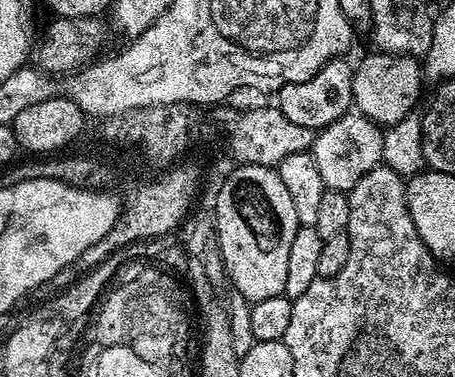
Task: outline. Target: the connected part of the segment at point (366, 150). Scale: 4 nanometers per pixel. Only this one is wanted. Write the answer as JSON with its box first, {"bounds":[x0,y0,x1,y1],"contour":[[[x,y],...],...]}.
{"bounds":[312,112,384,191],"contour":[[[360,112],[345,113],[336,123],[317,130],[312,152],[316,167],[320,167],[320,179],[324,179],[327,190],[349,191],[368,171],[382,164],[384,151],[383,130]]]}

